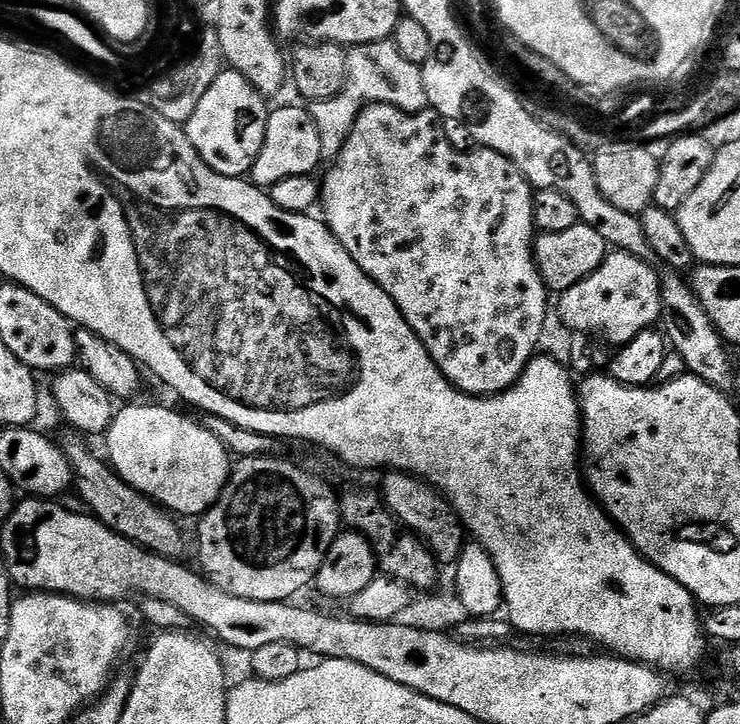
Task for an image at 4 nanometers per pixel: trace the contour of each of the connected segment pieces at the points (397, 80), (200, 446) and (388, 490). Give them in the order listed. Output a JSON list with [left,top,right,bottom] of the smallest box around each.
[[310,43,429,158],[106,402,230,518],[382,470,466,565]]

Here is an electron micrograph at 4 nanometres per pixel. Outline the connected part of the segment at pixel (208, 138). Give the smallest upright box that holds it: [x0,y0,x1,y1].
[186,70,270,177]

